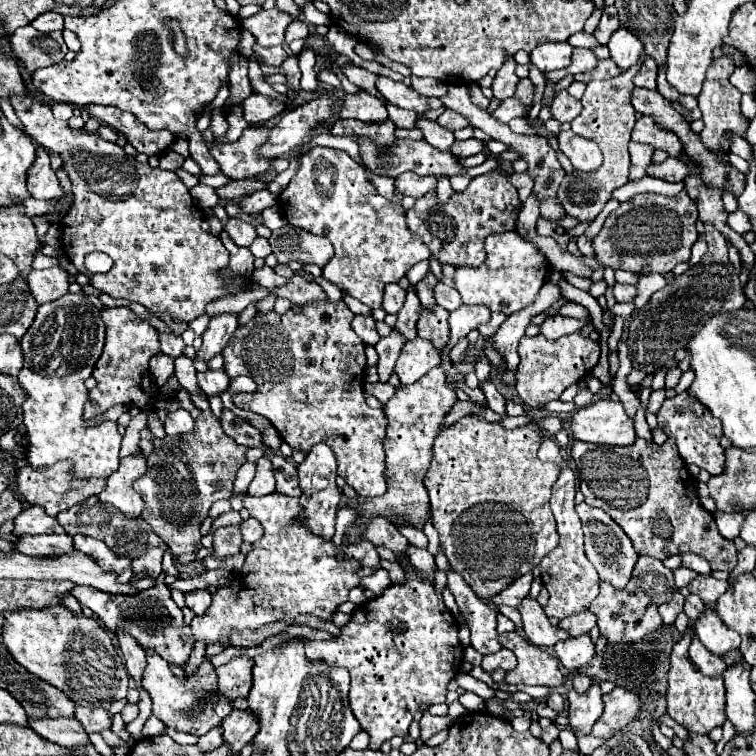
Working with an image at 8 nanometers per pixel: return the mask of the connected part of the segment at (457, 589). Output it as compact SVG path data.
M448 573L448 587L456 597L460 613L466 619L466 625L470 627L472 633L470 645L482 655L496 653L502 647L496 631L496 611L490 609L480 597L476 597L474 591L458 573Z

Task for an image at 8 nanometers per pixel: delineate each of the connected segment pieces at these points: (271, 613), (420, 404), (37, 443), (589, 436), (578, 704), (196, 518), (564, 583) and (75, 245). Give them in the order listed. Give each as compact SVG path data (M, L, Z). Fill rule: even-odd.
M274 491L262 497L244 495L242 503L250 517L256 517L262 523L264 535L246 555L244 567L232 577L232 583L212 595L210 609L192 619L190 627L194 637L210 645L218 643L224 635L230 635L232 628L258 629L272 621L284 621L286 627L290 627L300 613L310 613L330 621L336 607L348 601L348 591L360 583L360 577L356 575L360 563L350 559L338 561L332 541L326 541L300 523L294 523L302 511L296 497L286 497Z
M434 367L426 377L416 381L414 385L400 385L394 397L386 403L386 437L384 437L384 451L386 451L386 493L382 497L360 497L348 499L350 509L358 515L350 527L346 527L346 541L356 543L362 541L362 525L370 521L370 517L386 517L394 525L398 521L406 521L416 529L424 529L426 519L430 517L430 501L428 491L424 487L424 475L432 461L432 445L436 435L442 431L444 417L458 401L456 391L446 383L446 375L442 367Z
M66 293L58 301L40 305L20 345L24 367L18 375L18 385L26 391L22 425L28 433L28 443L24 445L28 465L38 469L68 461L72 463L72 477L110 477L120 463L118 451L122 435L118 433L118 423L104 419L96 425L88 425L90 419L84 419L84 405L90 397L84 381L92 375L104 347L104 323L92 297Z
M598 401L592 403L572 415L570 429L574 439L578 441L588 441L588 443L600 443L600 445L632 445L636 441L634 433L634 423L628 419L622 403L614 401Z
M596 681L582 695L572 689L568 693L568 727L582 733L582 735L590 735L592 725L602 715L602 709L604 709L602 691Z
M192 393L192 403L202 409L202 417L194 419L196 431L184 437L156 439L154 451L148 457L148 471L134 483L134 489L146 503L142 519L170 547L172 555L196 553L202 547L200 525L208 517L210 505L216 499L232 495L236 471L246 461L246 447L224 433L220 421L210 413L208 401L202 395Z
M542 431L540 433L542 443L538 449L538 457L542 461L548 463L556 463L560 467L560 477L554 483L552 489L552 513L556 517L558 523L558 535L560 535L560 543L556 549L552 549L546 557L542 557L540 561L540 571L542 571L542 583L550 593L550 601L544 607L544 613L548 617L556 617L556 619L564 619L570 617L574 613L582 613L588 609L588 605L592 603L592 599L598 595L598 573L596 569L590 565L590 561L584 555L584 535L582 535L582 523L578 519L578 513L574 509L574 493L576 493L576 477L572 473L572 469L568 467L568 463L564 461L564 457L560 455L560 447Z
M34 95L26 97L10 97L10 103L20 117L26 133L46 147L48 151L60 153L64 157L64 169L72 181L74 203L70 211L62 217L62 247L74 267L88 275L90 285L102 293L108 293L114 299L128 299L148 307L152 313L166 313L184 323L190 323L198 315L206 311L206 305L214 299L228 295L224 289L228 283L236 285L236 293L242 291L246 279L242 275L224 277L222 271L228 269L230 253L222 245L220 237L206 233L202 225L202 209L192 201L188 187L176 175L176 171L162 171L160 167L150 167L148 163L138 163L134 157L126 155L124 149L116 143L108 143L100 139L96 133L74 131L66 125L66 121L58 121L52 117L52 109L44 107ZM92 251L104 251L112 257L114 265L108 273L90 273L84 267L84 257Z

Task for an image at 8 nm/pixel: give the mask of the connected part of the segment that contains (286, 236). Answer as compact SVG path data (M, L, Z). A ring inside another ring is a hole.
M284 225L282 229L272 231L272 237L268 241L272 245L272 253L280 263L298 261L302 265L314 263L318 267L324 267L334 255L334 247L330 241L326 241L326 237L318 237L294 225Z

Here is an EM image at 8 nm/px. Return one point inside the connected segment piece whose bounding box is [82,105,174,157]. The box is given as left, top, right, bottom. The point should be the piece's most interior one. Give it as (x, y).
(144, 140)

